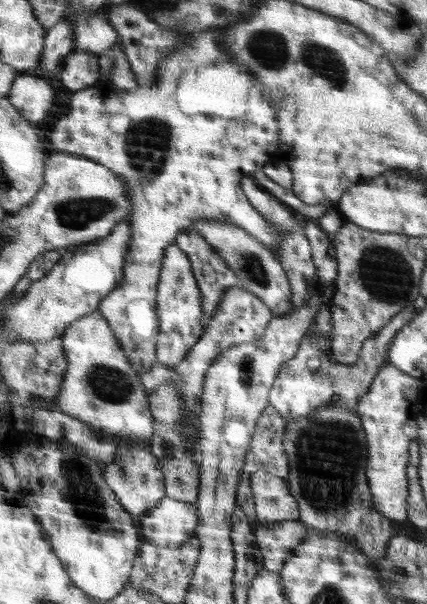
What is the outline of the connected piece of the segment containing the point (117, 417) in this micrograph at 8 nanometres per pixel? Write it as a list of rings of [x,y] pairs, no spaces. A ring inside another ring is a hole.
[[[100,311],[82,317],[69,327],[63,339],[69,369],[58,399],[61,410],[112,434],[149,439],[156,424],[150,413],[149,393],[108,318]]]

